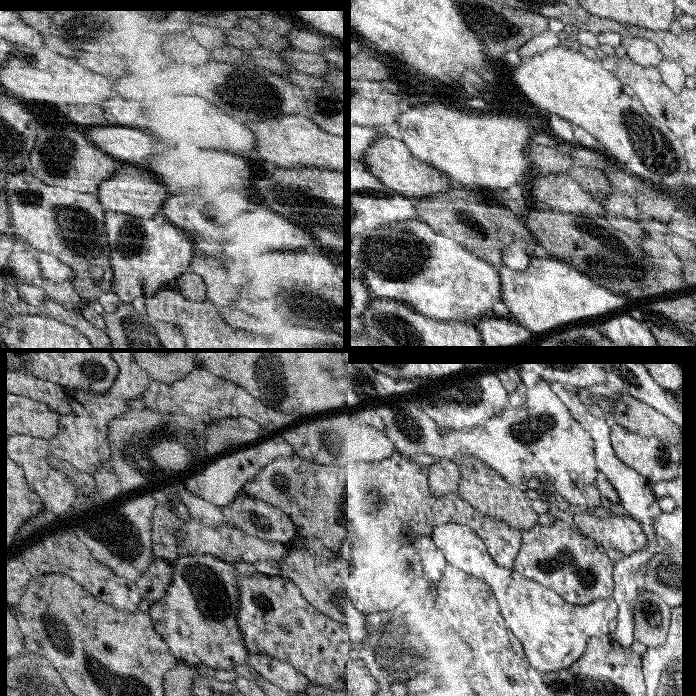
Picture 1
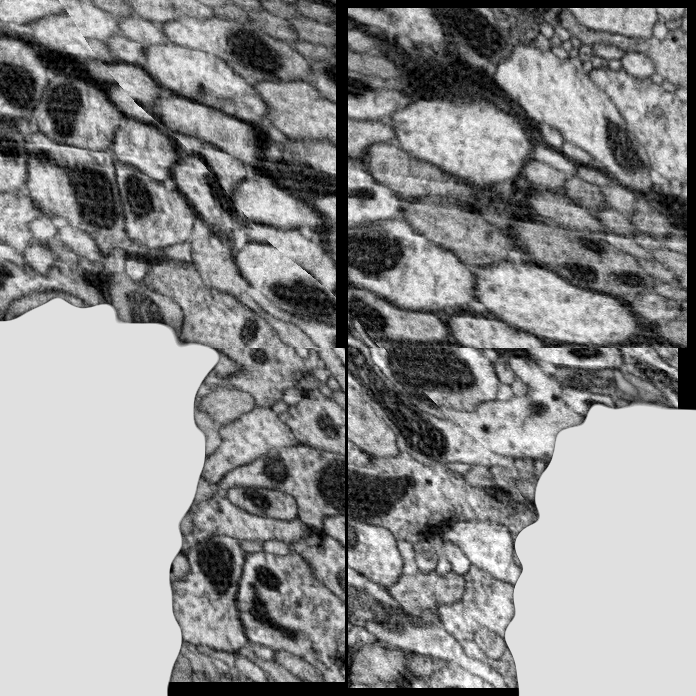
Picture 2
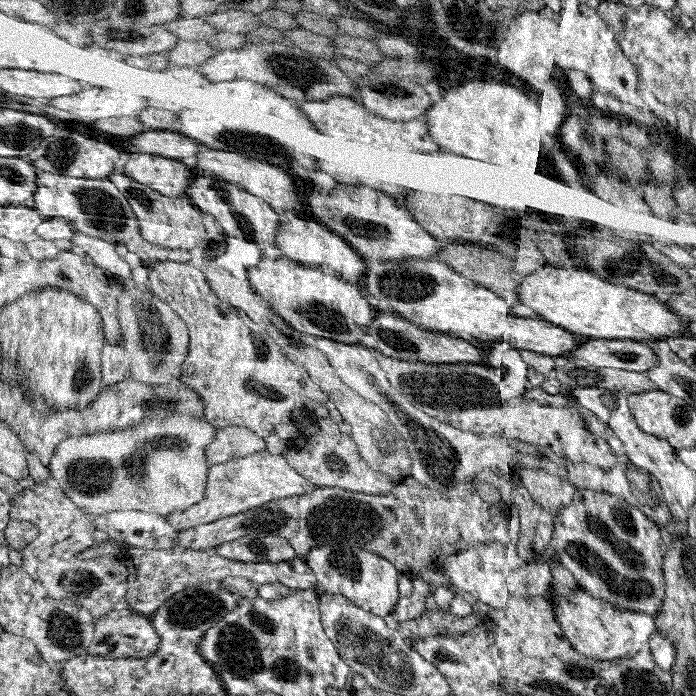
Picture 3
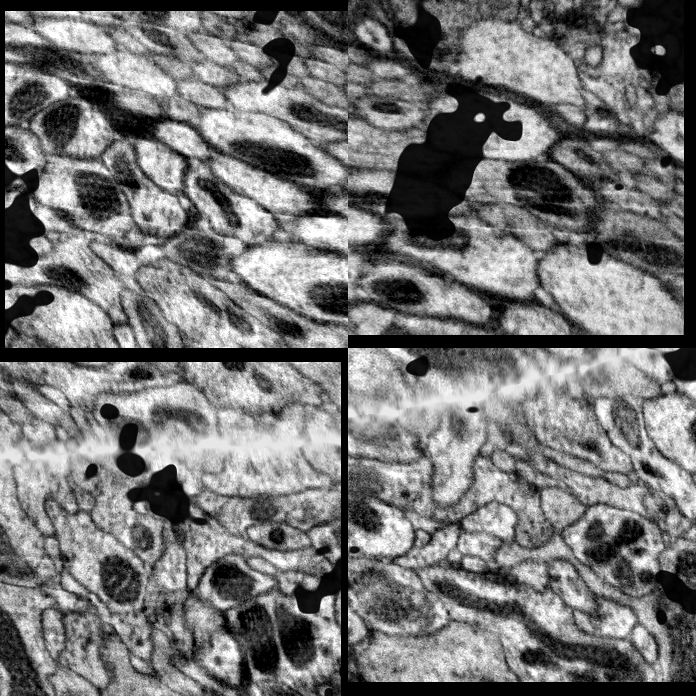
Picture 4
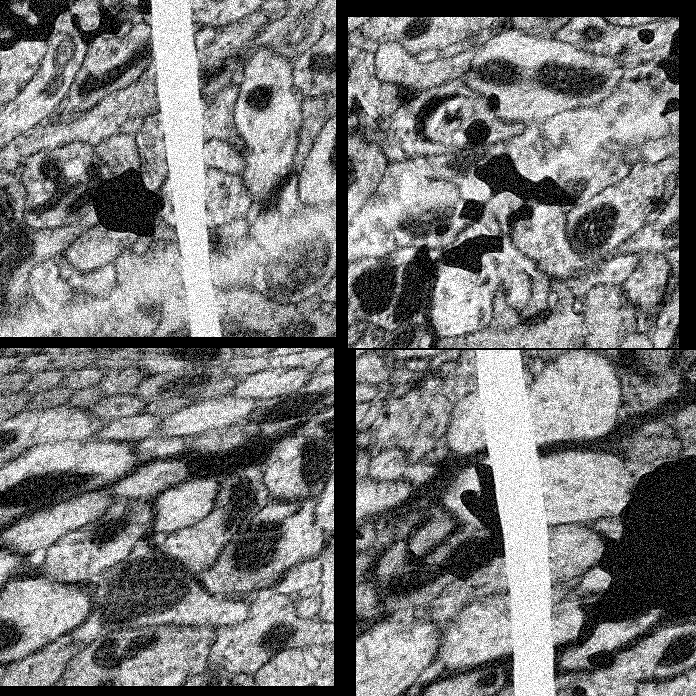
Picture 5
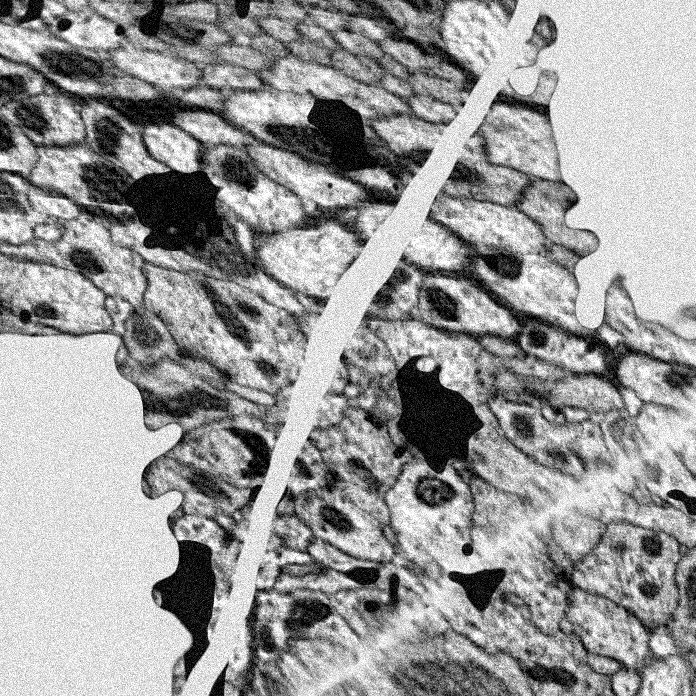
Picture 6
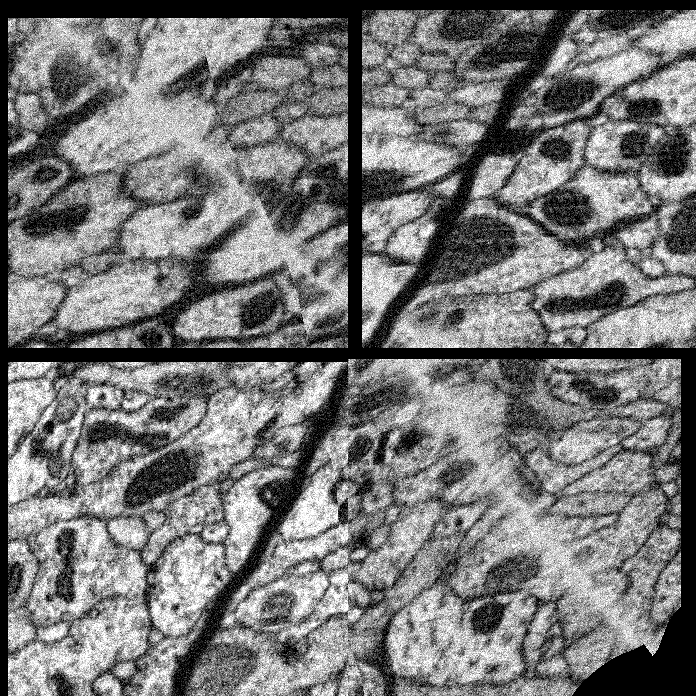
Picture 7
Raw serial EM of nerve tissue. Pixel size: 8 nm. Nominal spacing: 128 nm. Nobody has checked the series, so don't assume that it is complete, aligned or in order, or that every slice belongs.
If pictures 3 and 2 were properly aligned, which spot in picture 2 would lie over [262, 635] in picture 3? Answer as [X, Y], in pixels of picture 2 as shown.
[275, 592]

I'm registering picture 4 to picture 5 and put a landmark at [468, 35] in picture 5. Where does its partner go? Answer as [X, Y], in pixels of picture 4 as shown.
[220, 387]

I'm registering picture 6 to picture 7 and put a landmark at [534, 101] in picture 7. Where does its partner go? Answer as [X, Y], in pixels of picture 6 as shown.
[129, 73]

